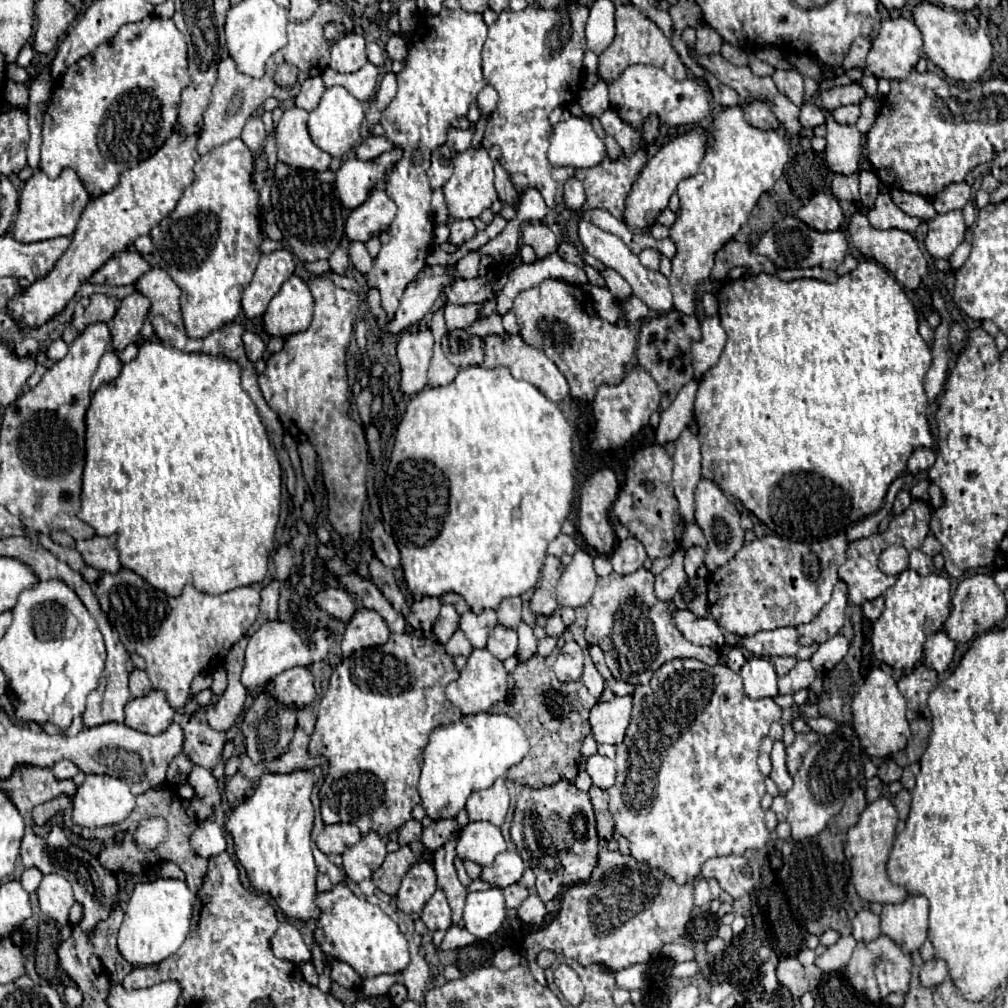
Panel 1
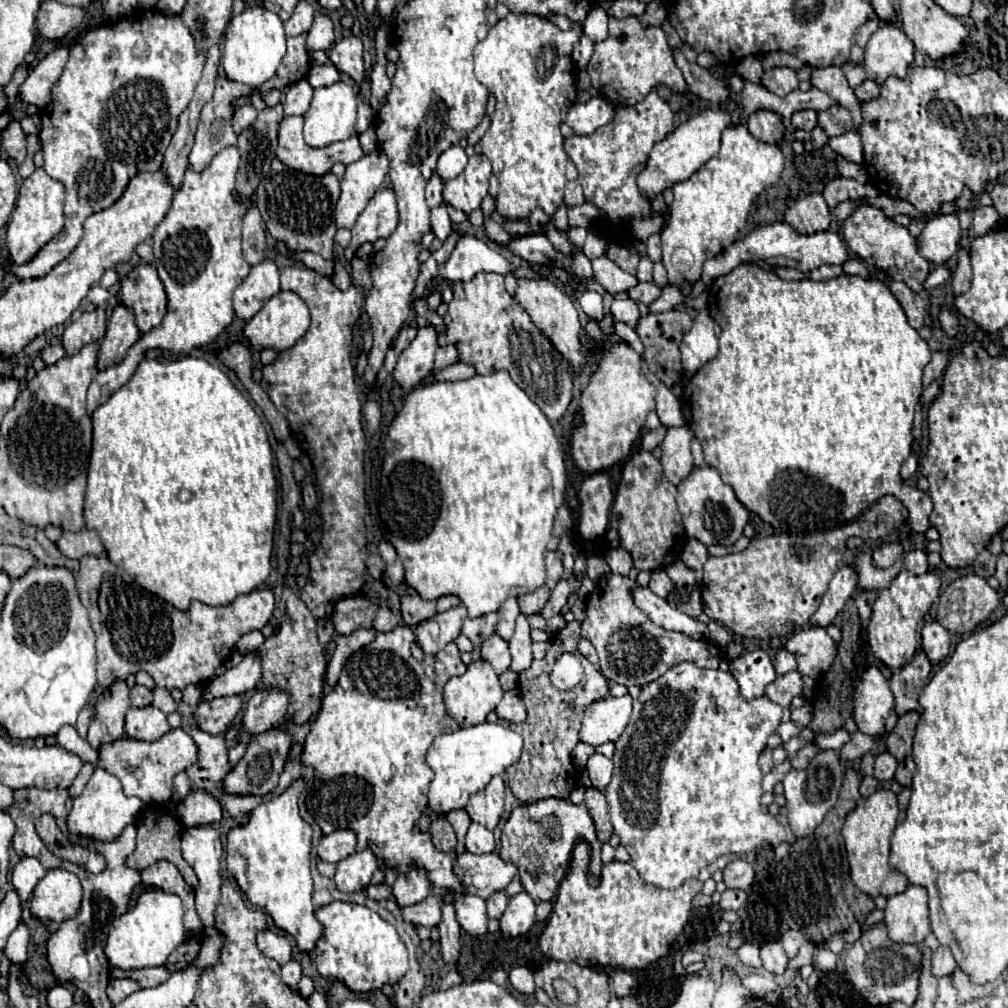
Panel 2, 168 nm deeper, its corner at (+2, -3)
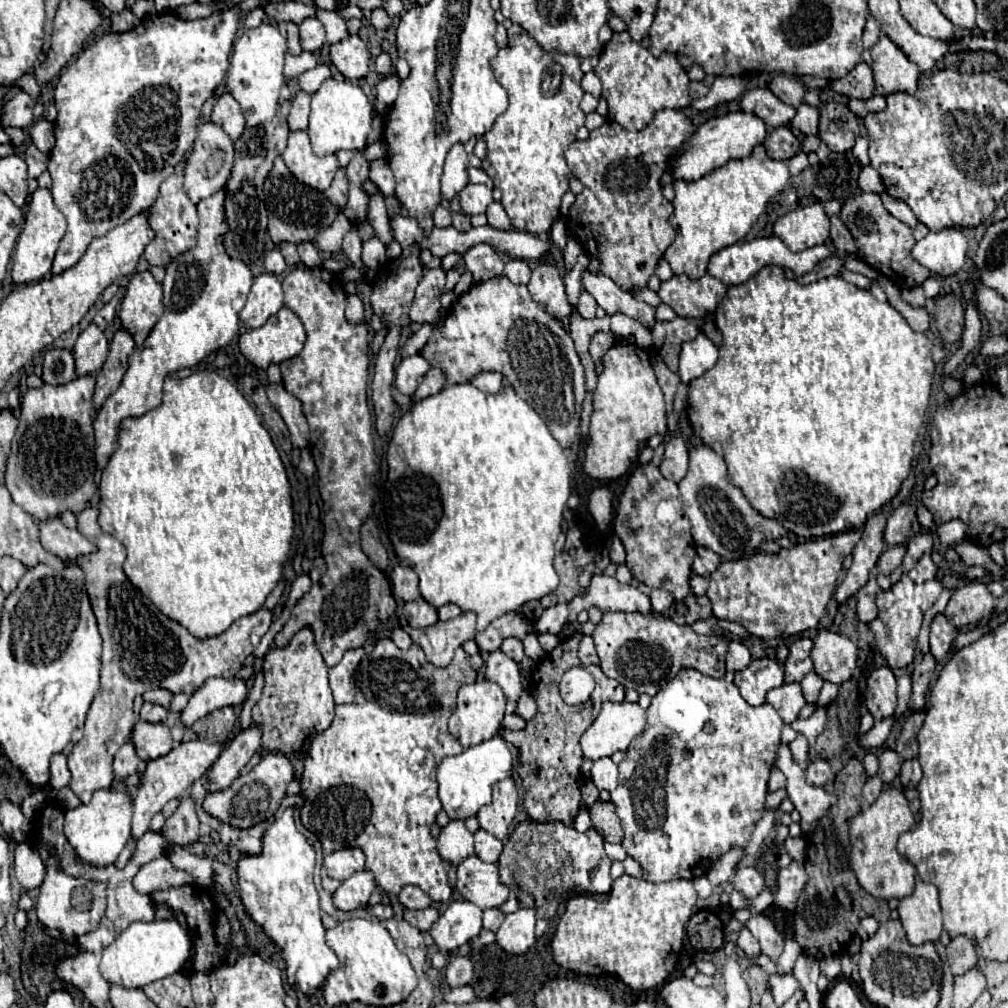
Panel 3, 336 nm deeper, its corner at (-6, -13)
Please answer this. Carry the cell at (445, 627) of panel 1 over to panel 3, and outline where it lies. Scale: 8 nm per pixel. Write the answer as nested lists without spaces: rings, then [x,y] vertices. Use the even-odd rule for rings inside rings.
[[[467,611],[451,621],[437,621],[425,629],[413,629],[407,625],[405,631],[425,651],[429,663],[435,667],[445,667],[451,663],[455,649],[475,637],[475,613]]]

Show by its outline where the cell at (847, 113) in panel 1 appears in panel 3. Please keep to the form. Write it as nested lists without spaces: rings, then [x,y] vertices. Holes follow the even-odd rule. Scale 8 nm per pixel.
[[[825,103],[821,107],[819,139],[827,143],[831,151],[843,153],[855,145],[859,135],[857,117],[841,103]]]

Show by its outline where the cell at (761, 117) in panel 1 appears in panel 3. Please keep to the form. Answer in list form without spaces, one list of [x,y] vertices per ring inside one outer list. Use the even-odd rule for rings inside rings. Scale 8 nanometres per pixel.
[[[777,127],[777,129],[771,129],[763,141],[769,157],[773,159],[791,159],[795,157],[799,151],[801,151],[801,145],[797,141],[797,137],[791,133],[789,127]]]

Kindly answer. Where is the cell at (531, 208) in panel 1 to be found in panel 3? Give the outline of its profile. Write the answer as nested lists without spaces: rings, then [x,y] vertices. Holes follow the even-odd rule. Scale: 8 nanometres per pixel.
[[[561,217],[559,221],[555,221],[555,223],[553,223],[551,239],[553,239],[553,243],[555,243],[555,245],[559,245],[559,247],[563,249],[563,247],[565,247],[565,241],[567,241],[567,235],[569,235],[569,231],[567,231],[567,223],[565,223],[565,219]]]

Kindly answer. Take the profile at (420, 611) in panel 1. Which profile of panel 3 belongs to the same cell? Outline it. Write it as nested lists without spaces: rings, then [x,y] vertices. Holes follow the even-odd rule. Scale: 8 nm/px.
[[[425,599],[405,603],[405,613],[407,613],[407,623],[411,627],[417,627],[417,629],[435,625],[439,621],[437,609],[433,605],[429,605]]]

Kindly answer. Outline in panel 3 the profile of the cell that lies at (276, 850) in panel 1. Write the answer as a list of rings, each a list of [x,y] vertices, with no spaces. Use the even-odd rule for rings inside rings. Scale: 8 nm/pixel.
[[[287,807],[285,813],[275,819],[263,835],[263,851],[257,855],[243,853],[237,861],[237,883],[239,893],[243,899],[243,905],[247,913],[265,929],[265,933],[283,949],[283,959],[287,963],[287,979],[289,983],[301,991],[301,993],[313,993],[321,987],[325,977],[331,969],[337,967],[337,955],[325,941],[325,929],[321,921],[321,898],[317,895],[317,889],[313,885],[313,869],[315,869],[315,849],[307,841],[303,833],[295,827],[295,807]]]

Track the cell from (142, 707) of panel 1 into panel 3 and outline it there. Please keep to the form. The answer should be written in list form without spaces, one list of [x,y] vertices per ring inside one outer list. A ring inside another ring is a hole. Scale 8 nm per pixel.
[[[147,721],[135,723],[131,741],[135,745],[137,755],[143,761],[157,759],[161,755],[167,755],[173,749],[171,729],[165,723],[147,723]]]

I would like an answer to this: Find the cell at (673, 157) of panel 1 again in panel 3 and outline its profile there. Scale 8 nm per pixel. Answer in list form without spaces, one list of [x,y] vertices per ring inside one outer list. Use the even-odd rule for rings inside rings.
[[[737,111],[737,113],[727,113],[723,117],[713,117],[713,119],[705,121],[701,127],[697,127],[697,131],[685,141],[685,145],[681,147],[681,151],[677,153],[677,157],[671,163],[671,175],[673,175],[673,179],[697,181],[697,179],[709,175],[711,171],[719,169],[721,165],[725,165],[731,159],[747,157],[755,145],[763,143],[765,135],[767,135],[765,123],[751,113]]]

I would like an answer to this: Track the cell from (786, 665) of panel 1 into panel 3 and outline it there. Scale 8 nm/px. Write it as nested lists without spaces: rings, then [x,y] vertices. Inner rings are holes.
[[[793,639],[791,647],[789,647],[789,657],[783,663],[785,683],[801,681],[813,669],[811,657],[809,657],[811,647],[813,647],[811,639]]]

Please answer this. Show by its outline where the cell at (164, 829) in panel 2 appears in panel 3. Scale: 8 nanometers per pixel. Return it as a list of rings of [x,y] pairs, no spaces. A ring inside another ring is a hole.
[[[167,855],[145,863],[133,881],[139,893],[151,893],[157,889],[169,889],[179,885],[195,885],[195,877],[187,871],[175,869]]]

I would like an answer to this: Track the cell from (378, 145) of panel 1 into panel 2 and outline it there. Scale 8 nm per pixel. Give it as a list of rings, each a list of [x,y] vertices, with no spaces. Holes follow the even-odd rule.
[[[285,117],[279,125],[279,147],[275,151],[277,159],[281,163],[285,163],[287,167],[291,169],[297,169],[297,171],[305,171],[309,175],[325,175],[331,171],[333,163],[341,161],[345,165],[357,161],[363,157],[363,151],[359,149],[359,139],[357,137],[349,137],[345,141],[339,141],[339,143],[333,143],[333,145],[327,145],[327,147],[321,147],[321,149],[315,149],[315,147],[309,147],[305,141],[303,141],[303,117]]]

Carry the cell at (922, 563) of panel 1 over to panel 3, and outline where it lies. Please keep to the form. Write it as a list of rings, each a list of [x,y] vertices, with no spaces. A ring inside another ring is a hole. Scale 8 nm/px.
[[[923,555],[917,565],[909,571],[909,577],[915,581],[915,583],[925,583],[929,579],[935,579],[935,573],[937,573],[937,567],[935,563],[931,561],[931,555]]]

